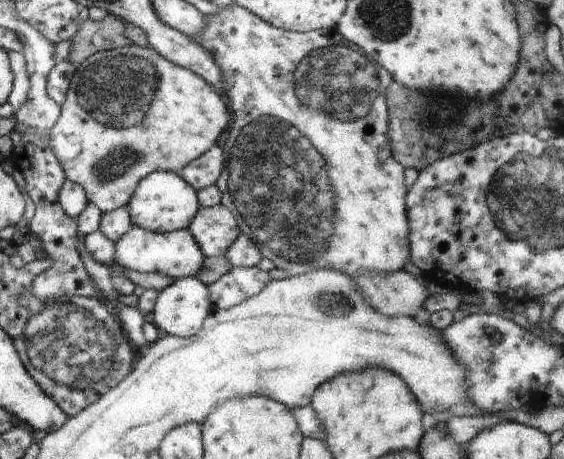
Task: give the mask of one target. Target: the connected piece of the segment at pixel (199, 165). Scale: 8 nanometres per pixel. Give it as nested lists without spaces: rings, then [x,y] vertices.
[[[217,144],[210,147],[201,157],[193,159],[180,171],[179,175],[195,190],[215,185],[223,171],[223,150]]]

